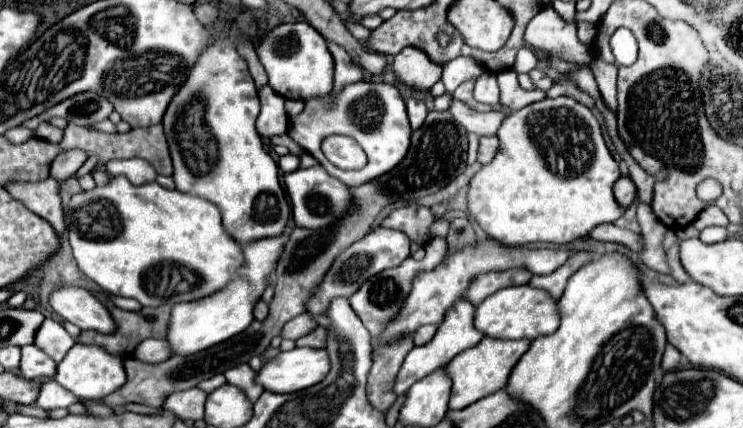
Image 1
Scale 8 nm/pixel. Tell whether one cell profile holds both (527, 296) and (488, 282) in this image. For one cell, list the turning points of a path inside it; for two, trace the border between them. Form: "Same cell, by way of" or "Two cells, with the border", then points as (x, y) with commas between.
Two cells, with the border (476, 306), (479, 306), (482, 302), (484, 302), (486, 298), (489, 298), (489, 295), (493, 295), (493, 293), (496, 293), (501, 289), (528, 284)

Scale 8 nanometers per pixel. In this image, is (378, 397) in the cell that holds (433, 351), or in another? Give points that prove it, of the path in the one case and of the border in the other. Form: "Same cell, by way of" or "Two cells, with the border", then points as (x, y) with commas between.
Two cells, with the border (398, 396), (392, 390), (394, 380), (407, 353), (414, 346)

